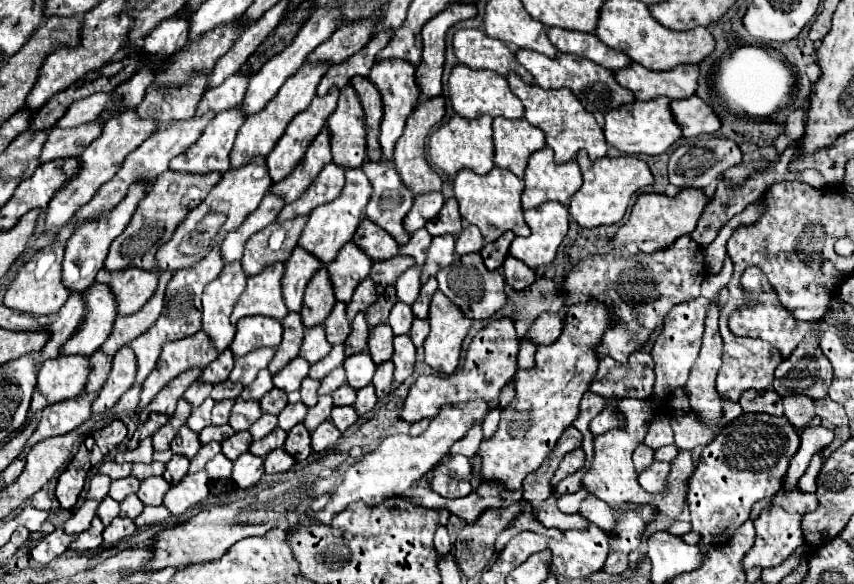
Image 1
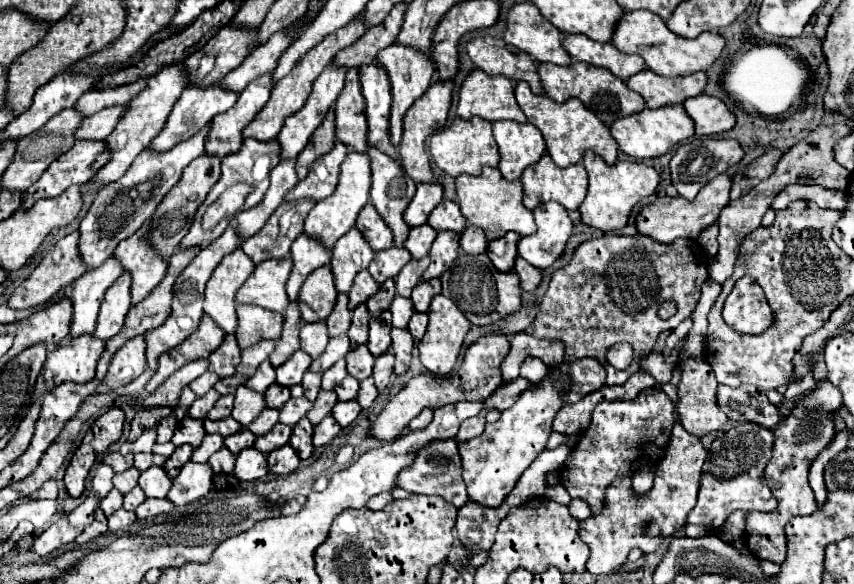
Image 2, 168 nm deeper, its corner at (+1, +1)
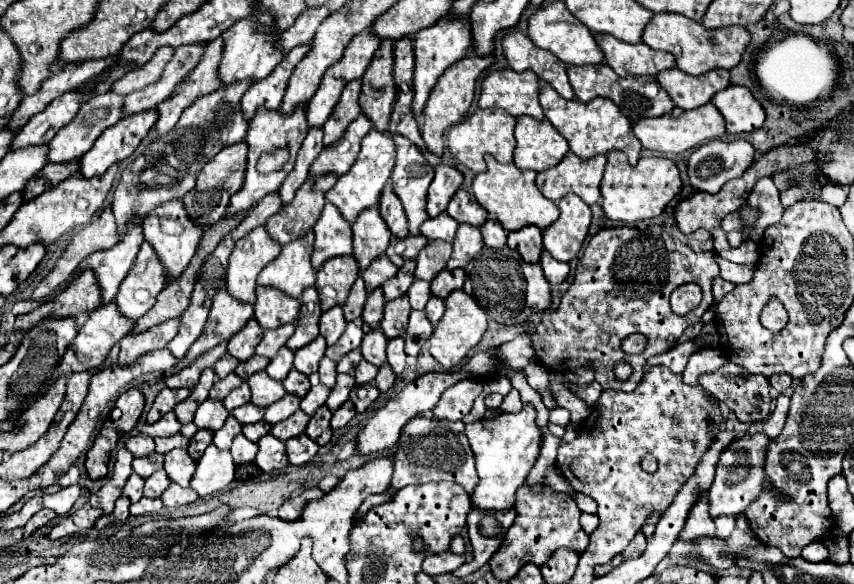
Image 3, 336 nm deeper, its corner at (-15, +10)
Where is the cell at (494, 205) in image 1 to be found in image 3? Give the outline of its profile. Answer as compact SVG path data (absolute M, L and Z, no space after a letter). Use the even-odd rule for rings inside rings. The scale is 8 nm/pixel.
M486 156L488 170L478 174L472 184L472 194L488 210L488 214L504 226L504 230L514 232L524 226L538 226L540 230L554 224L560 216L556 202L550 202L542 196L542 192L536 188L536 172L532 170L518 170L514 164L498 164L492 156Z

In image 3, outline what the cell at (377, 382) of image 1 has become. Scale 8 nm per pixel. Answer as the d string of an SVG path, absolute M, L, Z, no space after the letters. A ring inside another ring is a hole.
M392 338L388 342L388 364L392 366L394 374L402 374L406 366L406 352L404 352L404 340L402 338Z

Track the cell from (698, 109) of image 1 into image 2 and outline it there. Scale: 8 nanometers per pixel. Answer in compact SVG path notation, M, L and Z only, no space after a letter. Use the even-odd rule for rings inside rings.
M704 93L684 101L684 109L688 117L692 117L694 121L696 137L708 137L708 135L730 131L736 123L734 115L720 99Z

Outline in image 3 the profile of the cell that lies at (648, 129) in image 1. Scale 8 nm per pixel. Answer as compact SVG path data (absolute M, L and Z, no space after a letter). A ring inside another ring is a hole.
M704 104L704 106L694 108L694 110L680 110L680 108L676 108L676 112L664 114L660 118L642 118L634 126L634 134L640 140L640 144L644 148L648 148L648 150L680 154L680 152L698 148L704 140L722 138L726 134L726 128L724 128L724 118L714 108L714 104Z

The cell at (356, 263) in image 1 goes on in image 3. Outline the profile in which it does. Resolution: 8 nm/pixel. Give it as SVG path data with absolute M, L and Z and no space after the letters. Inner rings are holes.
M378 204L358 214L356 222L352 224L352 230L354 230L354 256L358 260L360 272L364 272L376 256L386 252L392 240L392 232L382 220Z

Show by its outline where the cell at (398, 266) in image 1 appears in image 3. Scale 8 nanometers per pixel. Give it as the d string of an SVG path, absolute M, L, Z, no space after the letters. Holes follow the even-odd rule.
M418 234L418 236L406 236L406 238L392 238L390 246L386 250L388 258L400 268L404 264L404 260L408 258L416 258L418 252L428 244L428 238Z

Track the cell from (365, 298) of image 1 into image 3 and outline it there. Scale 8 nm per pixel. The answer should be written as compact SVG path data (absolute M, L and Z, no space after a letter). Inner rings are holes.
M380 254L380 256L364 270L364 274L362 274L362 278L364 278L364 282L366 282L368 294L370 294L372 290L376 290L378 286L382 286L388 278L396 276L396 272L398 272L398 268L388 260L388 256L386 256L386 254Z

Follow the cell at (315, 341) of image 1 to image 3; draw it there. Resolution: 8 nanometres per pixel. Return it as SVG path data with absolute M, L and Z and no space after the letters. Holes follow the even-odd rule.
M334 306L326 312L322 312L322 318L320 318L320 334L326 338L328 346L334 344L342 332L346 328L346 320L344 320L344 314L342 314L342 308L340 306Z

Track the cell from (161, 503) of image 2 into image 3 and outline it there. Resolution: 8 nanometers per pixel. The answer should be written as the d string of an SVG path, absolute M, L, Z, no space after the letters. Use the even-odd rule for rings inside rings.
M172 484L164 494L162 494L162 502L164 506L172 508L172 506L184 506L184 504L192 504L198 500L198 494L192 492L192 488L182 488L178 484Z

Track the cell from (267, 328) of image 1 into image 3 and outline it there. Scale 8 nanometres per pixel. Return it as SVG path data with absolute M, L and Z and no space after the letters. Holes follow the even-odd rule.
M258 286L256 288L256 304L254 304L254 318L264 330L280 328L288 322L296 322L300 312L300 302L282 294L276 288Z

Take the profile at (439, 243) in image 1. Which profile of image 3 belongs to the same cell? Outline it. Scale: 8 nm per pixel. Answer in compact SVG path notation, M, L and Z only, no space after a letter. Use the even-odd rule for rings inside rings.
M460 224L456 238L454 238L454 250L448 260L448 268L452 268L452 270L464 268L468 264L468 260L472 260L482 250L482 246L484 246L484 242L482 242L480 228Z

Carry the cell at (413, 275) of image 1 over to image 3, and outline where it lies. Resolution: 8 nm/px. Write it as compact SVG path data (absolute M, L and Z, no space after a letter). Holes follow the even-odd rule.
M432 240L422 248L422 252L416 258L416 278L420 280L432 280L440 270L446 268L446 262L450 258L452 244L444 240Z

